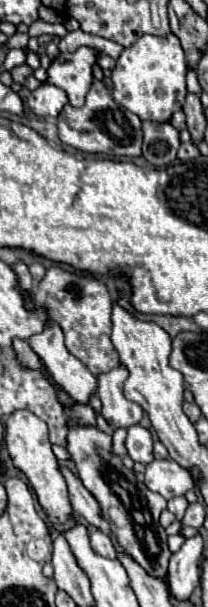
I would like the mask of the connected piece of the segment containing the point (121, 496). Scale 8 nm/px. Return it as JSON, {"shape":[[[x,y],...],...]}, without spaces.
{"shape":[[[70,427],[68,451],[76,463],[80,481],[98,499],[102,513],[108,519],[112,509],[124,515],[126,523],[122,527],[112,523],[118,543],[130,557],[134,557],[134,561],[146,569],[146,573],[160,579],[168,573],[168,559],[172,555],[166,545],[166,531],[158,525],[158,517],[166,509],[166,499],[162,499],[158,493],[152,493],[144,483],[136,481],[134,473],[122,465],[122,459],[110,453],[110,443],[112,437],[98,431],[96,427]]]}

